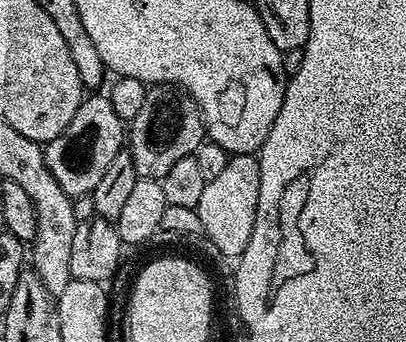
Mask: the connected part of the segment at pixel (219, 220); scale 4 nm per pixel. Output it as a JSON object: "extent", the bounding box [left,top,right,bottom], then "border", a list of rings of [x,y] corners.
{"extent":[196,153,262,259],"border":[[[238,153],[229,156],[226,167],[202,187],[202,196],[196,204],[198,219],[202,219],[204,237],[224,257],[238,259],[254,235],[254,219],[258,211],[258,191],[262,187],[260,162],[253,154]]]}

